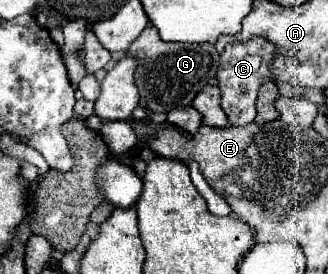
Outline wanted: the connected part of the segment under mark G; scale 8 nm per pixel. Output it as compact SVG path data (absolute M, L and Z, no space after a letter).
M147 26L141 36L131 42L127 54L137 60L135 84L139 88L141 104L151 112L163 114L177 106L189 106L195 94L215 76L219 66L219 54L213 44L163 42L155 26Z

